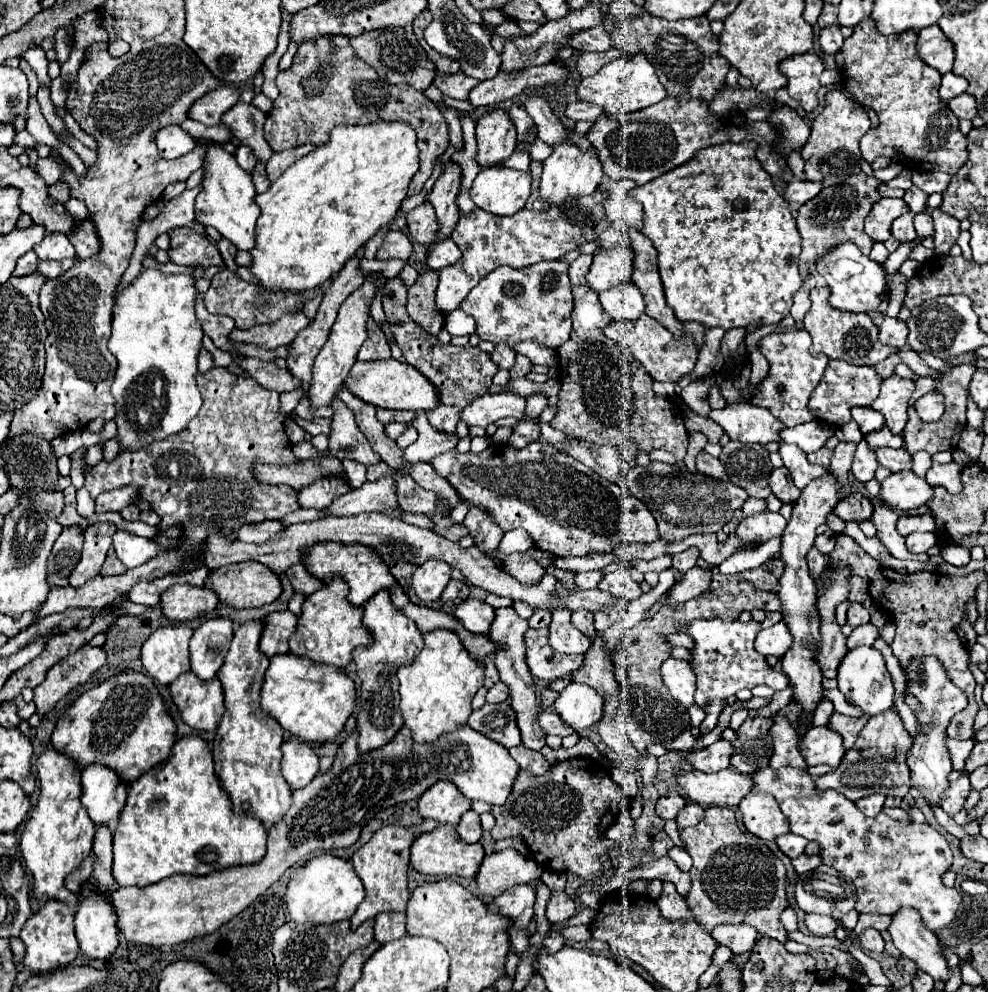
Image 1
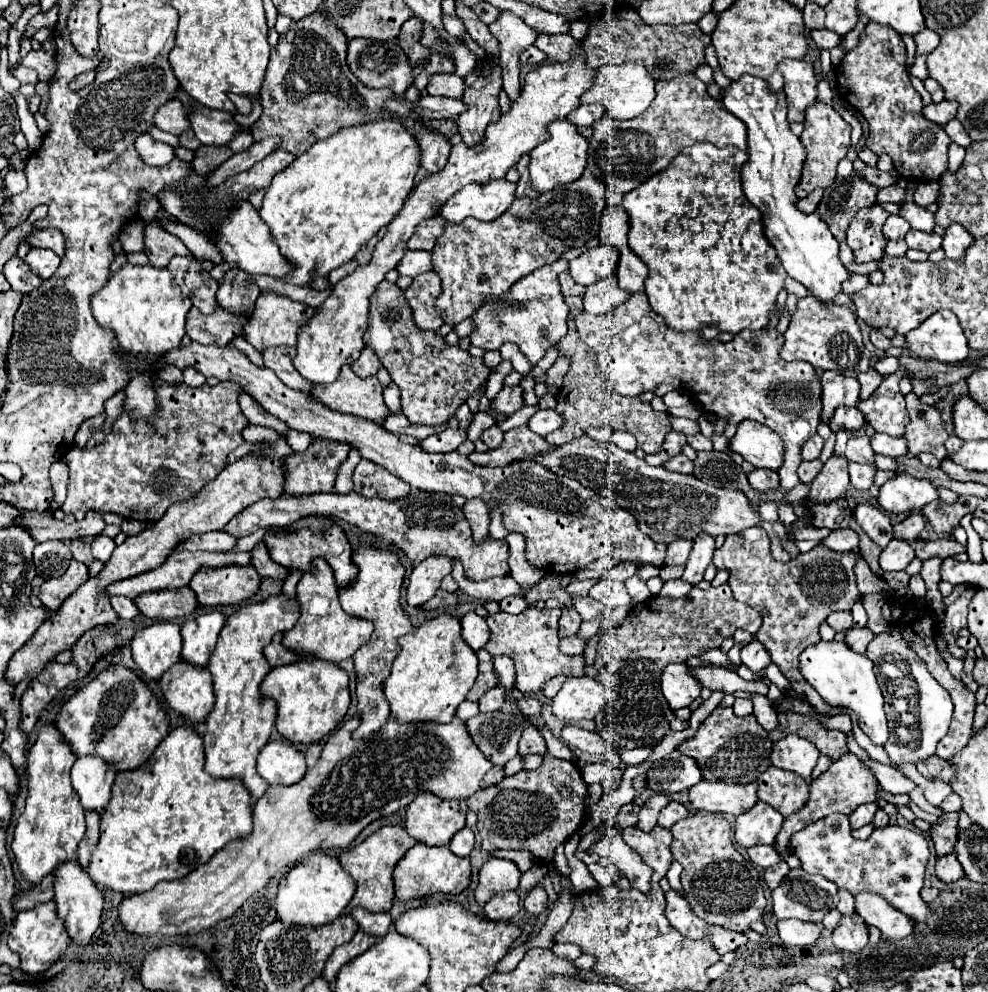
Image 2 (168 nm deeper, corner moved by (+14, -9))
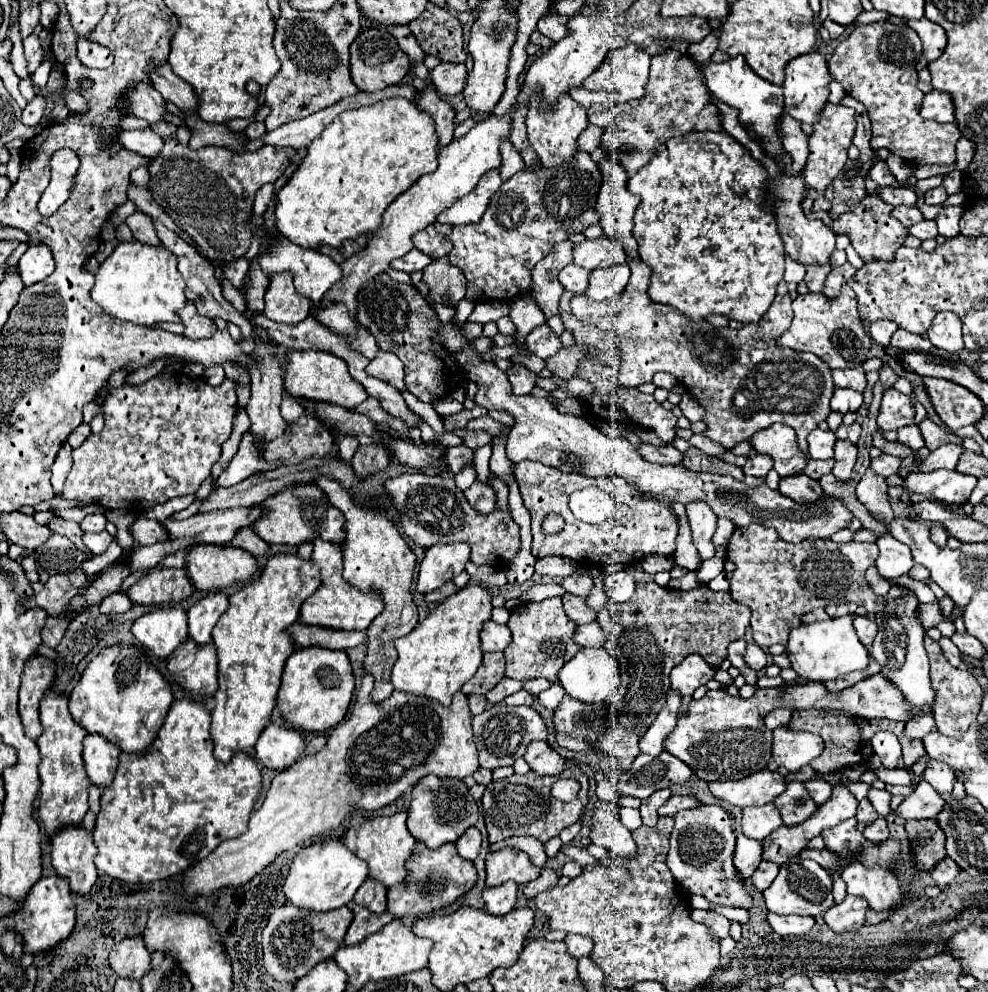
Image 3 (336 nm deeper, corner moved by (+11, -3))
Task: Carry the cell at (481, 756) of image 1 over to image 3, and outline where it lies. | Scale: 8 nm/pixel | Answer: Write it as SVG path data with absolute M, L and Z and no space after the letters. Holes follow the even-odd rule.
M365 672L347 720L343 720L331 730L325 748L313 756L303 756L301 760L297 760L297 764L279 772L273 778L261 808L249 818L247 832L243 832L237 838L221 842L205 860L189 868L183 880L185 892L211 894L223 886L241 886L249 882L255 874L259 874L267 864L271 864L281 852L291 850L297 844L307 844L313 838L323 836L331 830L337 830L355 810L371 814L395 802L409 786L415 786L427 774L465 778L479 768L477 748L473 744L471 732L471 712L467 706L467 696L463 692L457 692L457 696L453 696L451 706L445 708L425 696L413 696L397 690L387 700L377 704L369 696L371 690L373 676Z

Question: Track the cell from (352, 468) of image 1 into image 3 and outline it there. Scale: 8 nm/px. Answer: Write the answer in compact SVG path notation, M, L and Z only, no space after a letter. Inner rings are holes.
M343 436L341 438L341 442L339 442L339 456L343 458L343 460L351 460L353 458L353 454L355 454L355 450L357 450L357 438L355 436Z

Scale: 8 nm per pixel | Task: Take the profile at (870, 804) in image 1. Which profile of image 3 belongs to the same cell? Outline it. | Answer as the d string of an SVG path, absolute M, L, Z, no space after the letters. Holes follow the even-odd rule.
M863 798L861 802L859 802L859 808L857 808L857 816L855 816L859 822L873 822L873 820L877 820L879 818L879 814L873 810L873 806L871 806L871 802L867 800L867 798Z

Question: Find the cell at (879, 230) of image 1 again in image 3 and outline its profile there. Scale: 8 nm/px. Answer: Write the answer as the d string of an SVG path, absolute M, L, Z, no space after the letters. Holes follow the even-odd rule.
M867 194L865 200L861 200L853 210L837 216L837 220L833 222L833 230L835 230L835 234L845 234L851 238L851 244L857 250L857 254L863 258L863 262L893 260L897 248L903 246L909 230L891 216L891 210L893 210L893 206L885 204L885 200L881 200L879 196Z

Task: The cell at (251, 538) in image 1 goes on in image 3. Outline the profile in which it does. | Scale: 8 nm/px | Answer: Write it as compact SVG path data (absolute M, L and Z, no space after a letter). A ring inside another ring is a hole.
M137 518L131 526L129 526L129 532L133 536L133 540L141 546L147 546L147 544L155 544L155 542L161 542L161 540L167 540L167 530L161 522L157 520L149 520L149 518Z

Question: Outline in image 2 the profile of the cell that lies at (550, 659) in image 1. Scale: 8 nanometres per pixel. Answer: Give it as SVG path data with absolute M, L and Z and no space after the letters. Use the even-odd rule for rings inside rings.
M530 606L526 612L522 614L508 614L506 612L496 612L496 614L488 614L486 618L488 626L490 626L490 642L486 642L486 650L490 654L506 654L514 660L516 666L516 688L524 694L534 694L538 690L542 690L542 686L554 678L554 676L584 676L584 658L580 656L566 656L558 650L558 618L560 618L560 608L546 608L546 610L538 610L534 606Z

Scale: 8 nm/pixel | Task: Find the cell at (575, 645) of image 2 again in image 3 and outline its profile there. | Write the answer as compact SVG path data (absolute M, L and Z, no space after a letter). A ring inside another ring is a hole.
M597 622L581 624L581 626L577 626L575 642L583 648L599 648L605 644L605 634Z

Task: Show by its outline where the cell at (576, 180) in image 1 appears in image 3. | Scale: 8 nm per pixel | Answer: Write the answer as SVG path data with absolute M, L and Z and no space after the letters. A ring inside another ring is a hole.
M565 94L561 96L561 100L557 100L557 104L553 104L553 112L537 112L537 108L529 108L525 124L529 142L537 152L541 164L557 166L573 158L573 154L577 152L577 138L587 128L589 122L585 108L581 108L581 104L577 104L569 94Z

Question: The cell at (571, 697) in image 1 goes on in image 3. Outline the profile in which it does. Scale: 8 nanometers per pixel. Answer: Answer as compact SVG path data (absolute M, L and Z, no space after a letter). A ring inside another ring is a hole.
M581 648L561 668L559 684L581 702L601 704L619 688L619 666L605 648Z

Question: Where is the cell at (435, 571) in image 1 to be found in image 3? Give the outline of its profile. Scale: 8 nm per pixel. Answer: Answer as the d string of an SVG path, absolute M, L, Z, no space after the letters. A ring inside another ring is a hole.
M467 542L431 546L425 554L425 560L419 566L417 590L421 594L437 590L441 584L453 578L453 564L457 564L457 574L459 574L465 570L467 562L469 562Z

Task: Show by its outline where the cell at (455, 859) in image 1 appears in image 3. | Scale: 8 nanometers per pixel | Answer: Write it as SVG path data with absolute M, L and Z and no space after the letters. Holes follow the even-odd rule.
M417 842L413 848L413 856L409 860L409 872L403 884L395 884L387 892L387 912L393 916L423 916L441 908L451 906L463 894L467 894L477 882L477 870L473 862L461 858L457 854L455 844L443 844L437 850L429 850L425 844Z

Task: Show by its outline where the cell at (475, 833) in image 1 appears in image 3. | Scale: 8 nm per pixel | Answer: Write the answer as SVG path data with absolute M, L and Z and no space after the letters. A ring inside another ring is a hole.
M471 826L457 842L455 842L459 854L465 858L465 860L475 860L477 854L479 854L479 848L481 848L481 834L475 826Z

